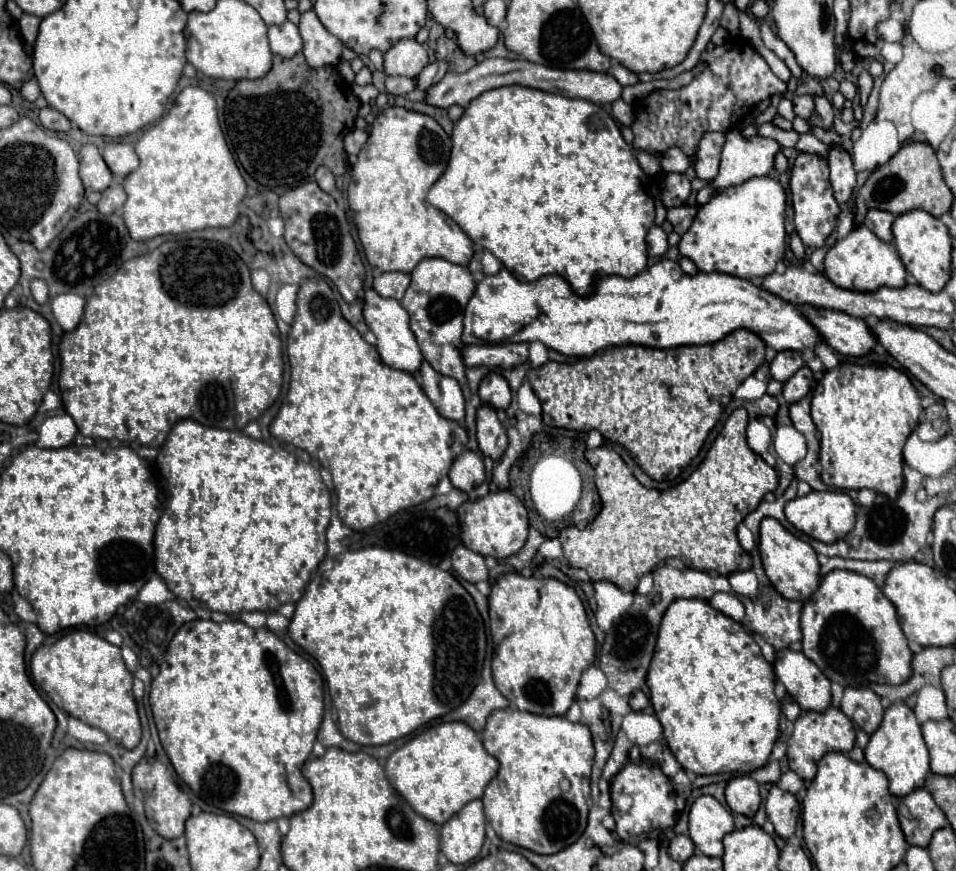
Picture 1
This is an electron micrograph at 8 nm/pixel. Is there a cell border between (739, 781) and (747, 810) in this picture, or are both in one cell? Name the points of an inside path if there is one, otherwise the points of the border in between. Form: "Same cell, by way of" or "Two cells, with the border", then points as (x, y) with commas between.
Same cell, by way of (742, 796)

